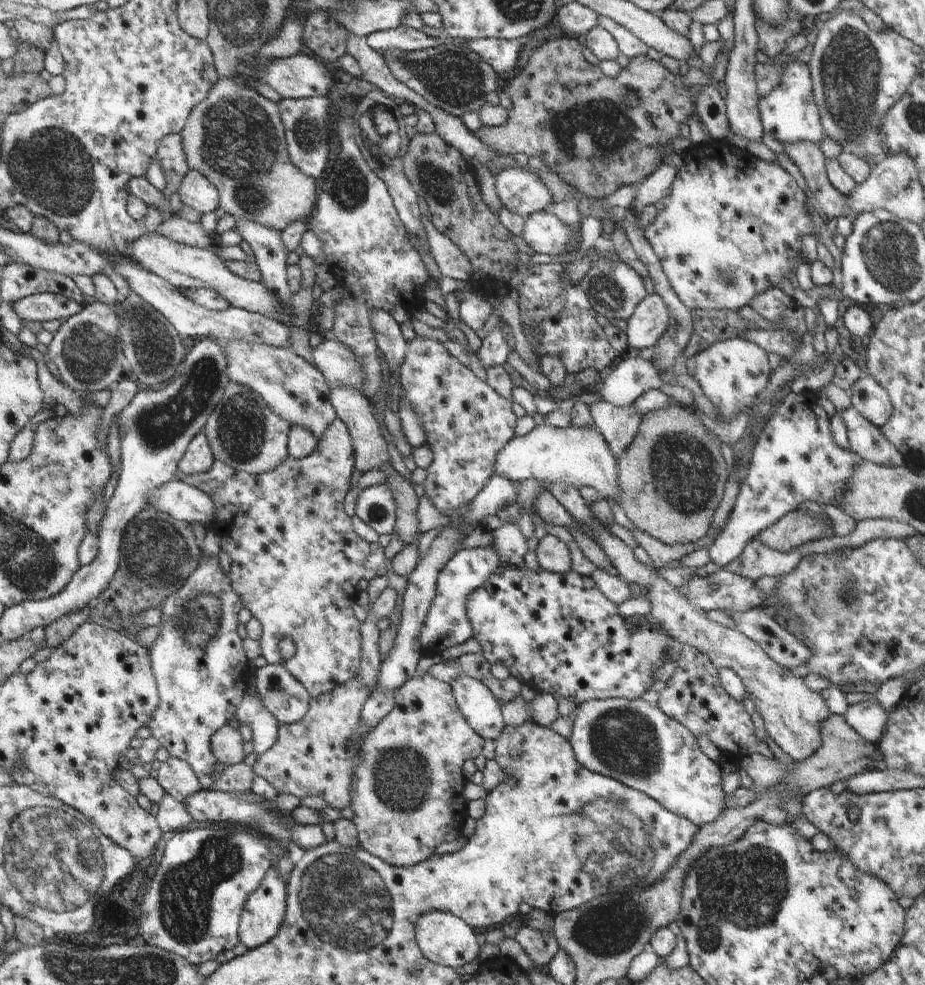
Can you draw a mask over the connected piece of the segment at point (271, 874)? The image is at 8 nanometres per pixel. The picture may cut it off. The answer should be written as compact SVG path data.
M275 861L259 887L246 899L239 922L240 942L249 949L265 945L280 930L286 907L286 882Z

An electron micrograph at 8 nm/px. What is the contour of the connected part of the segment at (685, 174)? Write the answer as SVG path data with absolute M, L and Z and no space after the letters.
M705 142L701 145L690 145L689 148L681 154L683 164L682 167L677 170L676 179L672 182L672 193L670 195L670 204L666 206L660 206L656 214L656 218L652 224L643 229L645 237L652 245L656 256L660 259L663 271L666 273L674 292L678 295L678 298L689 309L702 309L702 310L740 310L742 306L746 306L754 297L757 297L760 293L764 293L770 287L780 286L780 282L784 278L792 278L796 276L796 268L798 268L798 253L790 247L790 242L796 242L800 244L800 238L802 236L814 235L814 223L810 218L810 212L806 208L807 197L804 196L802 190L798 188L796 180L782 169L778 164L772 164L772 162L765 162L751 156L747 150L736 149L732 154L728 152L726 146L719 143Z

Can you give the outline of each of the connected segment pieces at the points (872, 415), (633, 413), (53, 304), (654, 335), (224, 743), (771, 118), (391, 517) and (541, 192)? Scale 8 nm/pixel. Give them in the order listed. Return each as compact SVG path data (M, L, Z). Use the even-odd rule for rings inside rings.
M872 377L859 378L849 390L853 407L876 426L884 426L893 413L890 395Z
M598 401L592 403L590 408L597 431L607 442L615 459L622 456L639 431L641 416L634 405L615 407L613 404Z
M36 293L11 305L21 320L26 320L27 323L31 320L42 323L66 320L84 310L84 306L76 303L75 300L54 293Z
M658 293L649 294L623 324L629 342L627 354L636 355L658 344L657 340L669 326L670 311Z
M226 723L213 734L211 749L217 762L222 764L240 764L246 757L240 730L238 727L234 728L230 723Z
M794 61L785 66L780 83L767 96L758 96L758 112L760 124L764 133L771 134L781 144L796 144L796 142L812 142L819 146L824 140L825 132L820 122L818 106L812 94L812 80L808 64Z
M388 483L361 490L355 504L355 515L379 535L394 533L397 504Z
M509 168L501 170L495 179L496 194L513 213L527 218L533 212L549 210L553 204L550 190L535 174Z

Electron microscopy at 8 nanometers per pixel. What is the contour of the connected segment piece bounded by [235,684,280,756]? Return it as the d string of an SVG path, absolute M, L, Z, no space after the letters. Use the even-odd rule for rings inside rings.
M248 685L243 699L235 712L235 719L240 726L246 724L252 730L254 752L260 756L277 741L280 723L278 719L262 704L259 696L254 694L253 686Z

